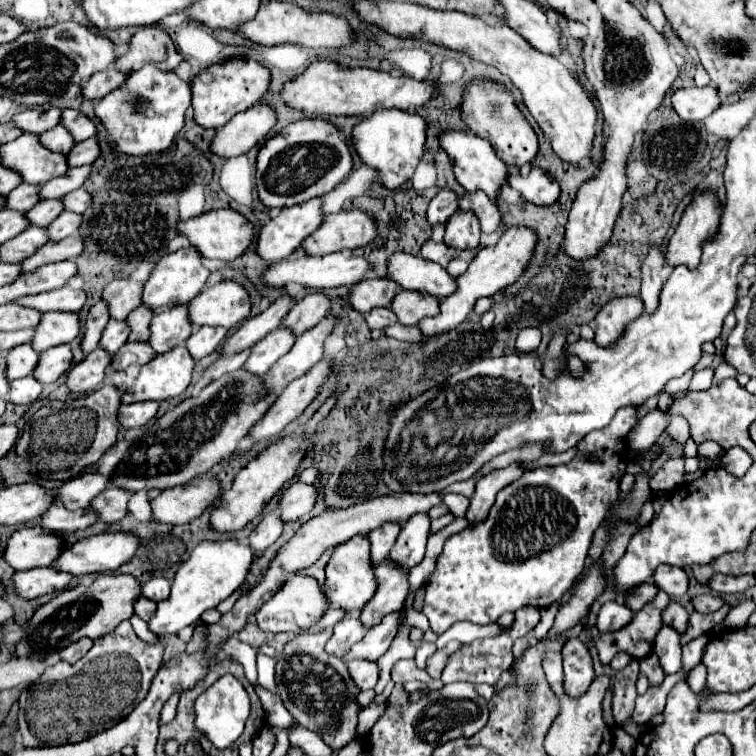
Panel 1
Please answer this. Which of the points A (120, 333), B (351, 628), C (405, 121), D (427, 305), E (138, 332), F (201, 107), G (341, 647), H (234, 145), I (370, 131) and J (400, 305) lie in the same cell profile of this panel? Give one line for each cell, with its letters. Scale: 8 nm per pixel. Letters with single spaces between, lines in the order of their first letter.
A
B G
C I
D J
E
F
H

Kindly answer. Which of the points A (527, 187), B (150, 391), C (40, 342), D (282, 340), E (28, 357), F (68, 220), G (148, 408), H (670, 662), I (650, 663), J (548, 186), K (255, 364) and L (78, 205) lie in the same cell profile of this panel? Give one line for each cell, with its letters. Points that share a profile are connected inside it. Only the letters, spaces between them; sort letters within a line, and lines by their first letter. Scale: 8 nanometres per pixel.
A J
B
C
D K
E
F
G
H
I
L

